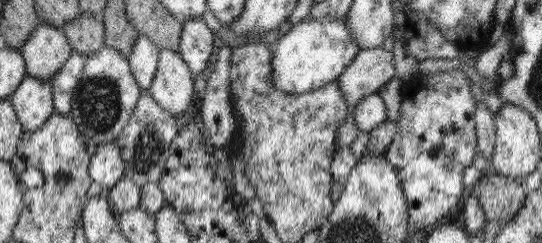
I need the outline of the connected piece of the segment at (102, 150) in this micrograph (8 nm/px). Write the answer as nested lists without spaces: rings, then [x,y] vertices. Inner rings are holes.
[[[116,141],[98,144],[95,155],[90,158],[90,179],[105,188],[115,187],[117,181],[124,176],[121,151]]]

